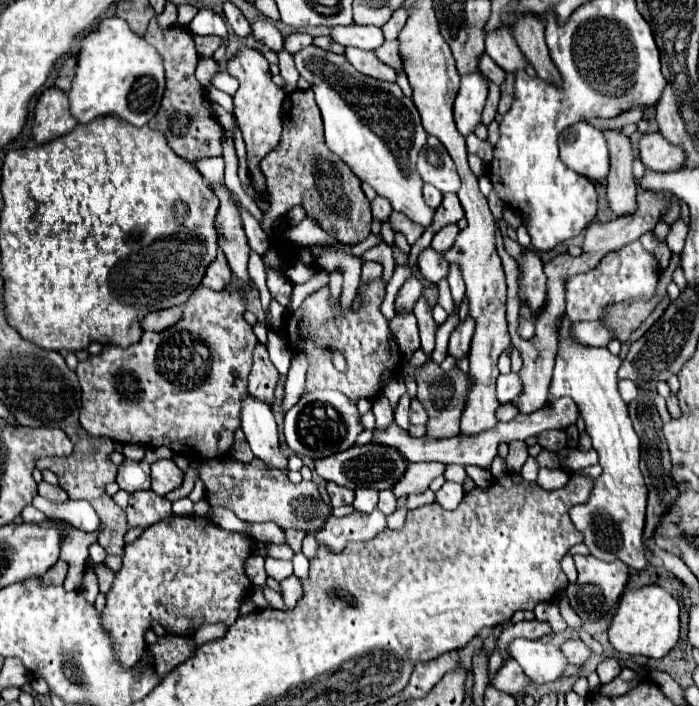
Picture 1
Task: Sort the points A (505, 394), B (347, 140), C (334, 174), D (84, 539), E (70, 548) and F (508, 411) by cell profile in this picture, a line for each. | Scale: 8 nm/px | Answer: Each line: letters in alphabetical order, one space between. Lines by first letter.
A
B
C
D E
F

